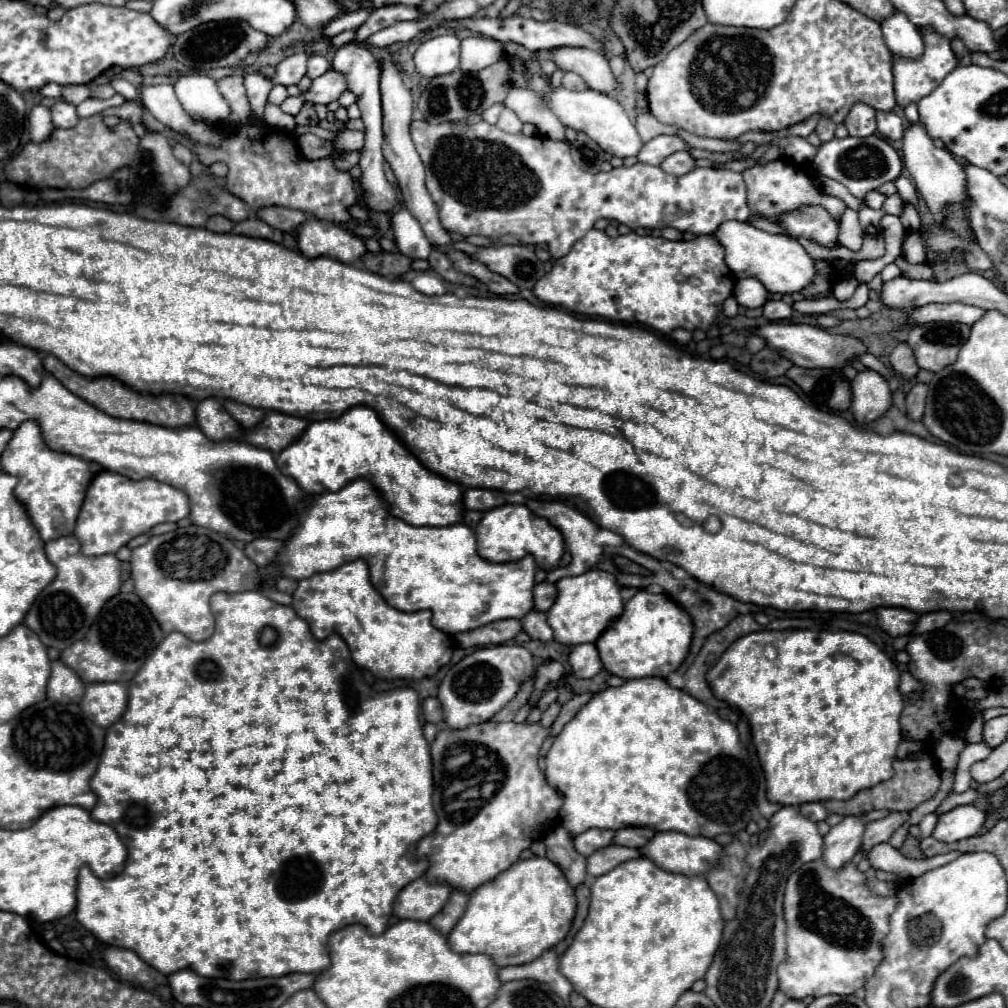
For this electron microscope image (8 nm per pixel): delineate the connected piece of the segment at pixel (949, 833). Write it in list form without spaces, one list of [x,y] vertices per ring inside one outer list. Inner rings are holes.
[[[960,805],[938,817],[932,837],[944,843],[954,843],[978,835],[984,823],[986,823],[986,811],[974,805]]]

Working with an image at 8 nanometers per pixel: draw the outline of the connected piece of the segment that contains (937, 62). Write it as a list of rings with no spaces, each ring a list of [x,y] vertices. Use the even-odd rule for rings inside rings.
[[[918,27],[922,41],[924,41],[924,53],[918,59],[906,59],[900,55],[892,55],[892,75],[894,75],[894,93],[896,103],[900,107],[906,107],[908,103],[918,103],[928,91],[934,91],[952,67],[958,67],[958,59],[950,47],[950,39],[934,31],[932,27]]]

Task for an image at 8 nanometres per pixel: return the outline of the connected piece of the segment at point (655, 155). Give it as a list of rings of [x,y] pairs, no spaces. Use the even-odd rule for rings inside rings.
[[[658,135],[654,137],[652,141],[648,141],[640,155],[638,155],[638,161],[640,163],[648,163],[648,165],[660,165],[662,159],[666,159],[670,153],[674,151],[688,151],[688,143],[682,141],[680,137],[674,137],[674,135]]]

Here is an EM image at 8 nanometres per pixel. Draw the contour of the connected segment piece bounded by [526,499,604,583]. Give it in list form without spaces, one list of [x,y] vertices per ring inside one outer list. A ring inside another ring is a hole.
[[[528,499],[526,505],[528,505],[536,515],[546,517],[546,519],[556,527],[556,529],[562,531],[562,535],[564,535],[564,543],[566,543],[566,549],[568,549],[570,555],[572,555],[572,563],[570,563],[570,565],[566,565],[566,567],[558,567],[558,569],[552,569],[552,571],[548,573],[546,579],[548,579],[550,583],[556,583],[558,579],[568,577],[568,575],[580,575],[580,573],[584,573],[584,571],[596,567],[596,565],[602,561],[602,549],[604,549],[604,547],[594,543],[594,535],[598,533],[600,527],[598,527],[592,519],[588,519],[586,515],[582,515],[582,513],[576,511],[574,507],[570,507],[570,505],[566,505],[566,503],[560,503],[560,501],[546,501],[546,503],[540,503],[538,499]]]

